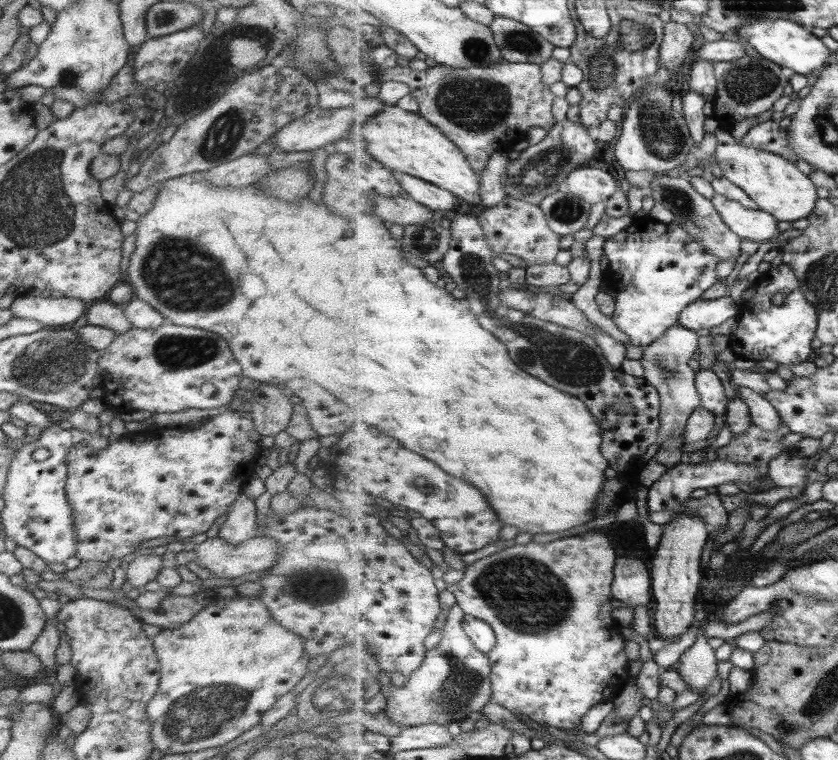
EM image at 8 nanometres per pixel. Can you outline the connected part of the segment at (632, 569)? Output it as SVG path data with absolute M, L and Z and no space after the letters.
M622 556L617 560L615 575L613 593L616 599L631 608L652 602L653 572L648 562L638 556Z

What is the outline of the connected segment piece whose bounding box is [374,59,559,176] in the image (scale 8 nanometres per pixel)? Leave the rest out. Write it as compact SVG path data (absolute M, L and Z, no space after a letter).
M502 59L487 67L456 68L438 64L423 71L399 64L396 68L381 69L380 74L374 81L376 84L398 81L412 87L411 94L420 104L418 112L445 130L446 136L466 153L480 176L498 150L511 150L513 142L526 140L532 128L541 126L552 132L559 123L554 112L558 96L551 84L545 83L543 64Z

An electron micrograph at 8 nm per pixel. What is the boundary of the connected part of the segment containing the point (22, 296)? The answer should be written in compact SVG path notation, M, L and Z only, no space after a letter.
M18 292L9 308L16 318L27 318L40 322L44 327L74 323L84 314L90 302L62 296L59 298L31 296L27 292Z

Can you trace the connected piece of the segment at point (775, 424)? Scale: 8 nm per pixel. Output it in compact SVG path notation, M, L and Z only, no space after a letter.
M739 386L736 390L750 407L754 423L769 431L777 431L781 427L781 412L765 395L747 386Z

